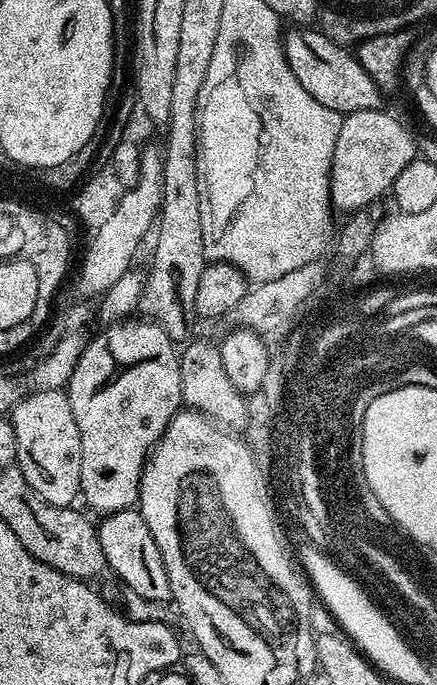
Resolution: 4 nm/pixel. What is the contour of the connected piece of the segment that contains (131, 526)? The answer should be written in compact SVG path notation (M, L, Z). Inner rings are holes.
M127 508L105 515L101 520L104 521L99 521L98 531L102 542L102 554L106 554L110 572L120 579L117 581L144 598L171 601L172 591L170 578L166 574L166 562L162 562L158 542L154 542L154 534L150 534L150 526L146 526L140 511Z

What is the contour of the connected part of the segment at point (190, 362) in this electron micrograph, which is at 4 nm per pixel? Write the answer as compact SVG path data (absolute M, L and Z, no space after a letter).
M189 339L179 353L182 370L182 398L191 411L200 412L225 429L237 432L248 425L248 402L245 393L234 390L222 366L219 347L208 340Z

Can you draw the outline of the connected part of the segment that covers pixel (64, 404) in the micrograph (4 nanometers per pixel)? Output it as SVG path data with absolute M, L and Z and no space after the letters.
M54 389L31 392L10 411L14 438L18 442L16 464L26 482L46 502L59 508L75 505L80 491L80 439L78 422L70 410L67 391Z

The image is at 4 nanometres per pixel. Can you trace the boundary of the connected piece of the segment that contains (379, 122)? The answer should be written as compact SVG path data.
M380 108L374 110L358 110L347 113L340 121L338 142L334 142L334 158L332 159L332 202L344 214L351 214L357 209L366 208L368 205L379 201L384 192L392 187L394 178L406 170L406 166L417 159L416 144L408 133L408 128L400 120L384 120Z

